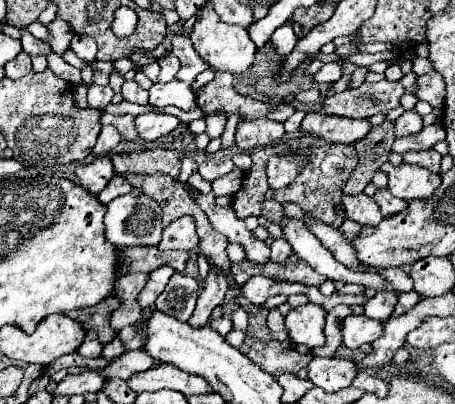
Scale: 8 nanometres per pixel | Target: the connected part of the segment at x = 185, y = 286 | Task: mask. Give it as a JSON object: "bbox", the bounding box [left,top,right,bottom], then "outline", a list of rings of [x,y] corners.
{"bbox":[156,273,198,321],"outline":[[[174,273],[166,289],[156,299],[156,309],[180,321],[188,321],[194,313],[196,299],[198,299],[196,279],[182,273]]]}

